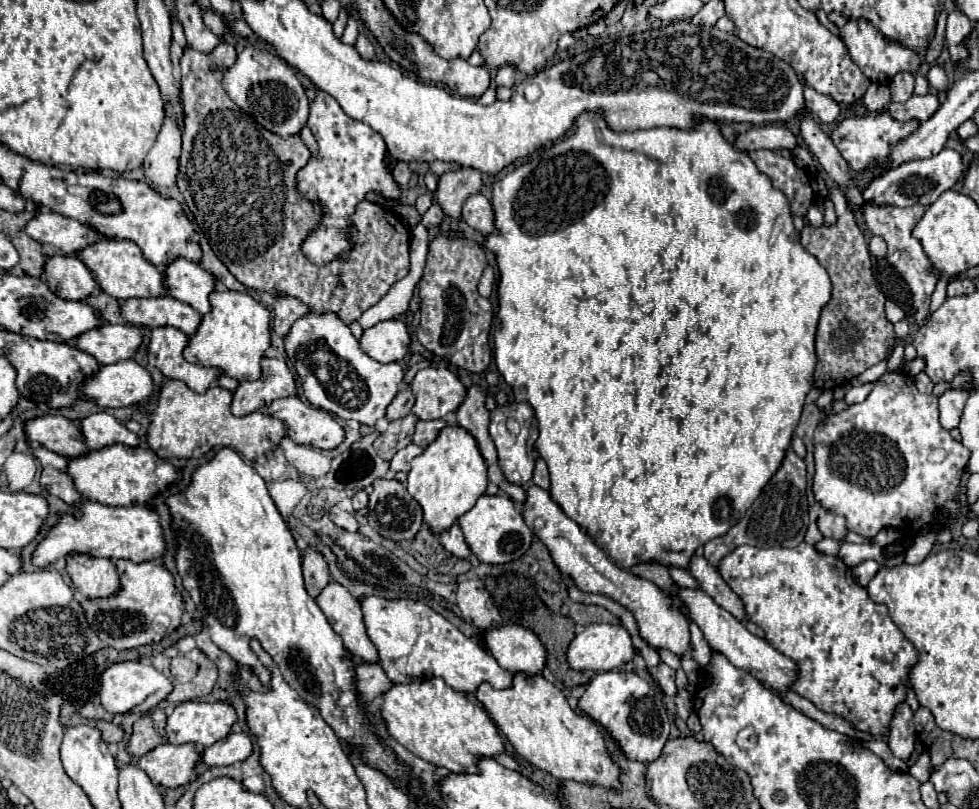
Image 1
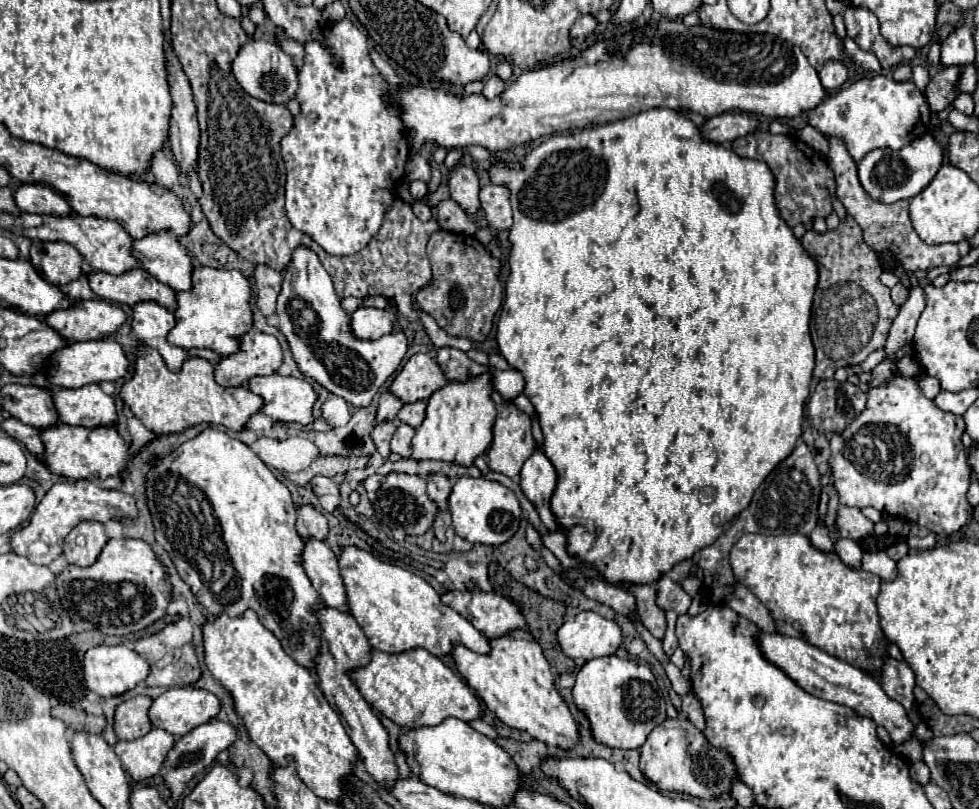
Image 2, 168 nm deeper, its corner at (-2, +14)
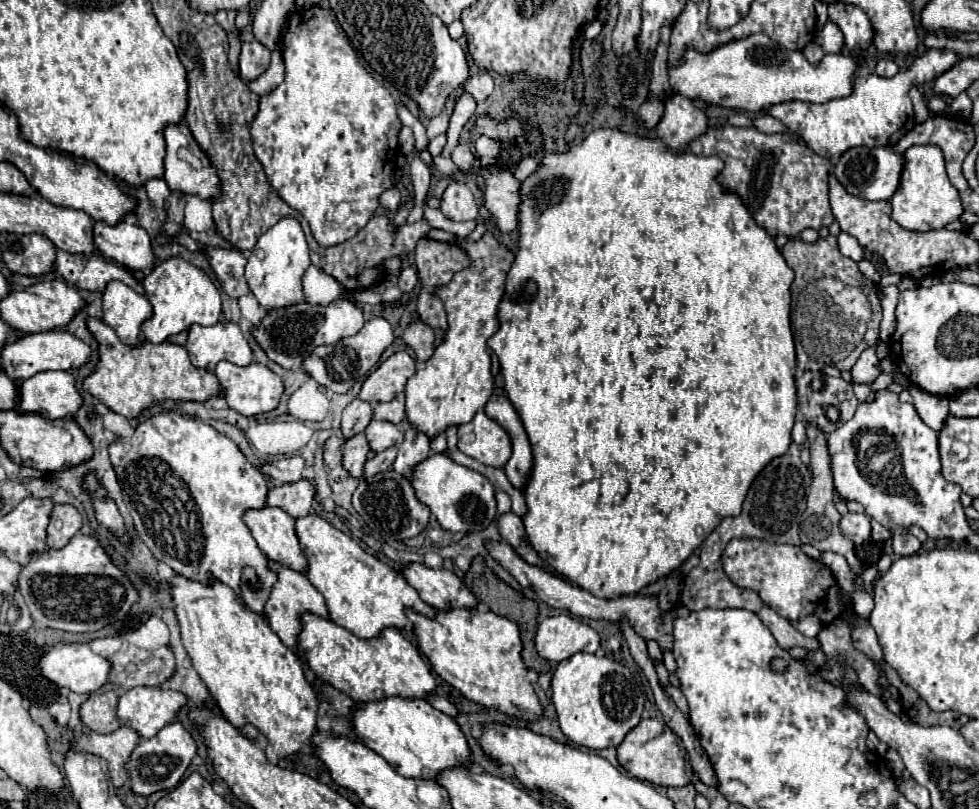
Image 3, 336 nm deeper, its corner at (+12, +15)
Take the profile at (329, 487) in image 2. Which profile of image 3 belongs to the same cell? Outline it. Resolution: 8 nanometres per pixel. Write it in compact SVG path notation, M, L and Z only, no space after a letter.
M299 455L293 457L283 457L277 461L265 461L261 463L259 471L263 473L263 477L267 481L275 481L275 483L293 483L301 479L305 461Z

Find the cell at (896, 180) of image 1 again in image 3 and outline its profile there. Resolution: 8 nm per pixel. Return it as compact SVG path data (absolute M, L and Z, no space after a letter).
M853 147L839 157L833 173L851 195L867 201L883 201L891 199L891 195L895 193L901 179L901 165L903 157L893 153L891 147Z

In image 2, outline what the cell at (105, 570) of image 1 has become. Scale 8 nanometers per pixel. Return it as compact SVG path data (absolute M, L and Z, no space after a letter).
M79 522L79 526L75 526L67 534L63 554L65 554L69 564L87 568L87 566L97 562L97 558L103 552L107 540L109 538L105 534L103 524L99 524L99 522Z

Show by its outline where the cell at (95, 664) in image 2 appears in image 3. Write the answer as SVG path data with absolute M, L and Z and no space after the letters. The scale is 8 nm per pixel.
M57 643L39 659L41 675L53 681L57 687L67 687L75 693L93 693L107 683L109 661L101 655L95 655L85 643Z

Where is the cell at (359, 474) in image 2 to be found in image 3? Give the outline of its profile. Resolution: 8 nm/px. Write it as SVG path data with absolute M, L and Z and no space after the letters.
M301 479L295 483L269 485L267 505L277 505L285 509L291 517L301 517L301 513L309 513L313 497L315 487L307 479Z

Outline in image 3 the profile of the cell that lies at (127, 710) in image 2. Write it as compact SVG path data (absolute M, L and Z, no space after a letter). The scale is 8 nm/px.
M105 691L101 695L91 695L81 707L81 723L89 727L95 733L113 733L113 729L119 727L117 715L113 713L117 705L117 693Z

